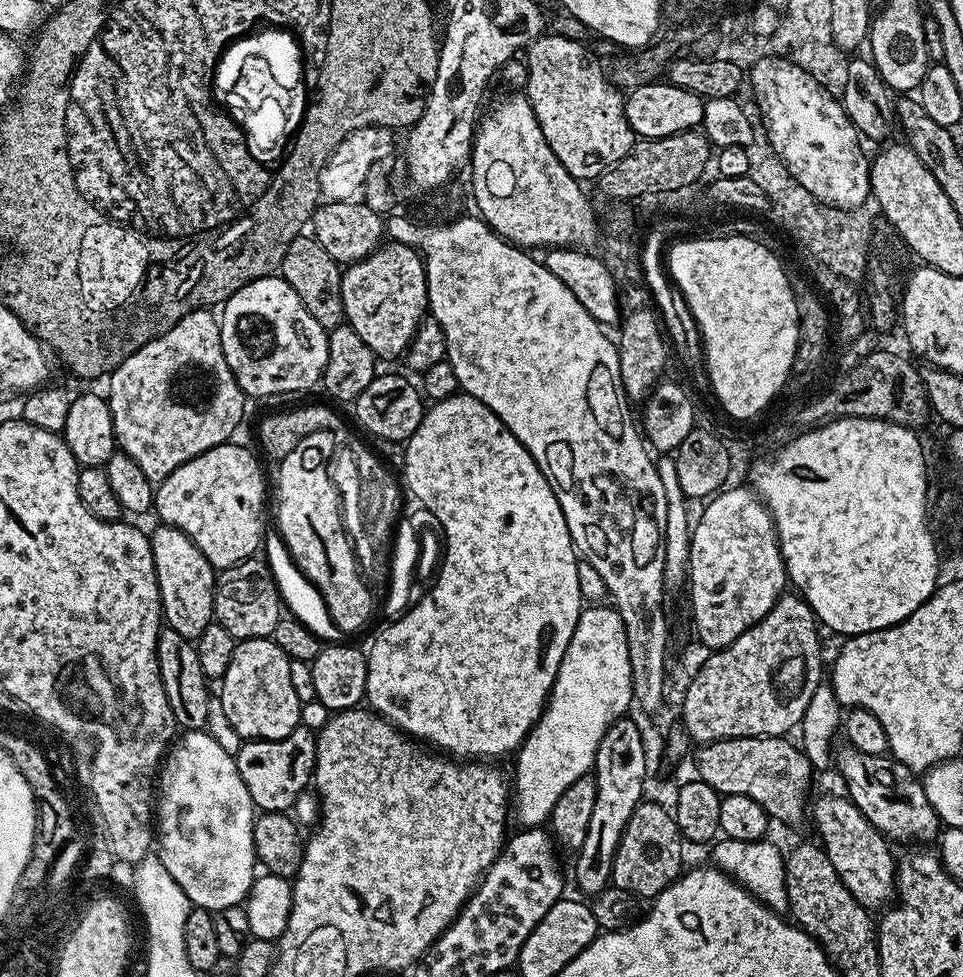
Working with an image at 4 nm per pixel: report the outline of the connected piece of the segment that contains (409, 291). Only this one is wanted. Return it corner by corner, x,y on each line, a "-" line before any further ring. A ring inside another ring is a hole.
411,243
388,244
371,252
356,264
347,265
342,272
342,306
347,324
356,331
358,338
370,346
381,361
403,357
428,312
428,279
424,273
423,259

